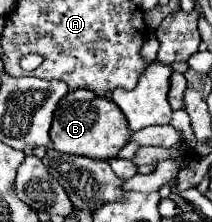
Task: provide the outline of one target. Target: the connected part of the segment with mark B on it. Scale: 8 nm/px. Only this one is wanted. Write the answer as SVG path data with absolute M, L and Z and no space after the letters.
M73 90L69 92L57 106L51 126L51 140L57 152L63 154L81 154L91 158L115 158L119 150L127 144L127 136L131 130L127 128L127 120L115 102L95 96L91 90Z

